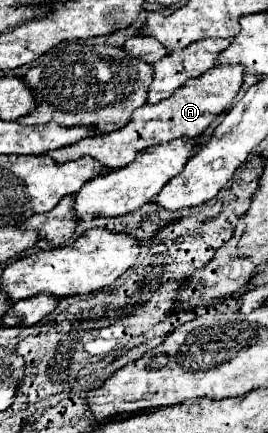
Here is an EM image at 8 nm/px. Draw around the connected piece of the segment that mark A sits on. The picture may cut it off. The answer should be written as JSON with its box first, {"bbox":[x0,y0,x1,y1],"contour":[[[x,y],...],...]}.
{"bbox":[48,65,244,169],"contour":[[[216,65],[206,75],[202,75],[202,79],[194,79],[186,83],[186,87],[180,87],[178,91],[174,91],[170,99],[164,99],[156,105],[144,105],[138,111],[134,111],[134,119],[126,127],[106,133],[106,135],[98,135],[94,139],[82,139],[70,147],[60,147],[58,151],[50,151],[48,155],[58,163],[66,163],[82,155],[92,155],[108,169],[126,167],[146,147],[160,145],[160,143],[180,139],[180,137],[194,139],[202,135],[206,127],[228,109],[228,105],[238,95],[242,83],[244,83],[242,65]]]}

